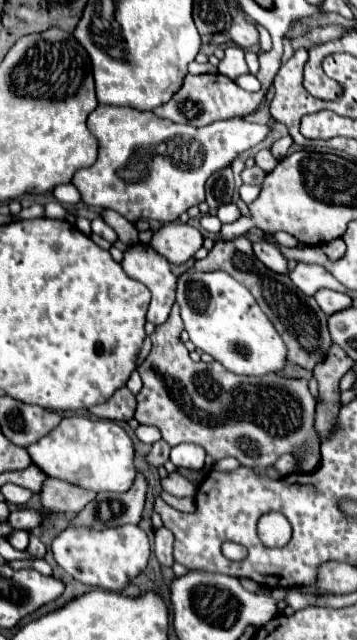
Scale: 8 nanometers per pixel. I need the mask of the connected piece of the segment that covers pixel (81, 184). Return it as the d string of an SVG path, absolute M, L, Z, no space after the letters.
M99 105L89 115L89 127L99 139L99 157L93 167L79 169L73 175L71 183L81 193L81 201L85 205L113 209L131 223L139 219L161 221L161 223L175 221L189 207L199 205L205 199L205 181L209 179L209 175L221 171L223 167L229 167L239 153L261 143L273 129L271 125L255 125L245 119L215 121L205 127L191 127L161 119L151 111L139 111L133 107L111 107L111 105Z

